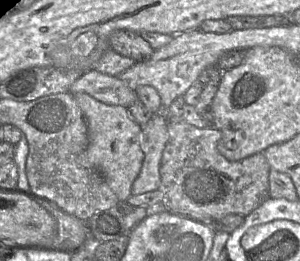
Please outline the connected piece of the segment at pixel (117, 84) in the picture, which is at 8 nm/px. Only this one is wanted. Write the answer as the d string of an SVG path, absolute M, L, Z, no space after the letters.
M90 70L70 87L72 95L86 93L106 105L129 108L139 101L137 92L117 76L109 76Z

